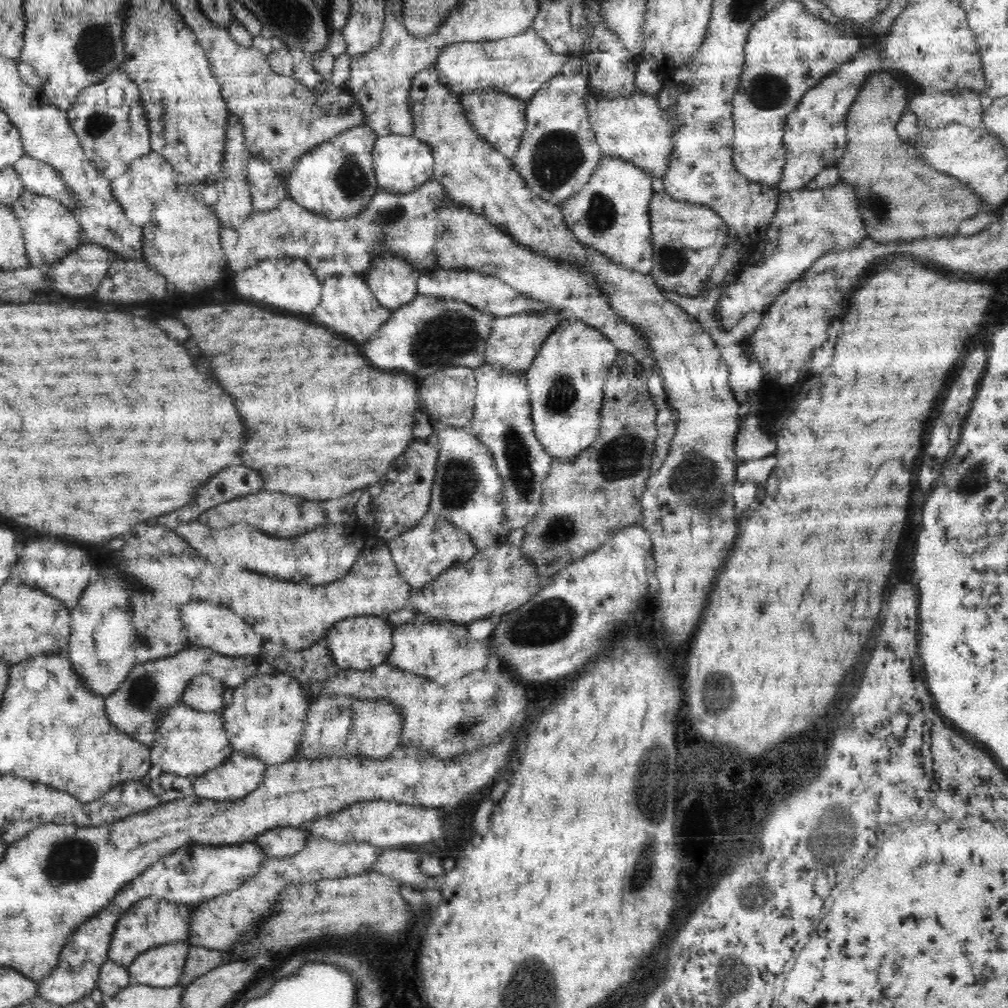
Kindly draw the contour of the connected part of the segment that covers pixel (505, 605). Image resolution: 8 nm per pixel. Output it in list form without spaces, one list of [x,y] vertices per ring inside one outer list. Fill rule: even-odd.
[[[506,542],[498,547],[477,551],[470,562],[444,570],[426,588],[411,588],[408,605],[414,607],[423,620],[470,625],[474,620],[490,617],[497,619],[524,606],[542,588],[536,568],[526,557],[522,557],[520,546],[510,546]]]

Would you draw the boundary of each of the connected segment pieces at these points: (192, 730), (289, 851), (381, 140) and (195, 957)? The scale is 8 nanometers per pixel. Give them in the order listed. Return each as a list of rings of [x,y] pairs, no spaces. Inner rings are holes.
[[[180,703],[159,716],[157,732],[158,739],[155,739],[151,748],[151,764],[158,764],[163,773],[195,778],[226,763],[231,754],[235,753],[220,712],[204,713],[186,703]]]
[[[278,826],[258,836],[254,844],[262,847],[266,858],[286,858],[304,850],[311,837],[304,827]]]
[[[388,134],[378,136],[372,150],[372,160],[380,190],[396,194],[408,194],[421,184],[433,179],[435,168],[432,150],[414,135]]]
[[[190,945],[184,972],[182,972],[180,982],[178,983],[186,988],[203,974],[214,970],[217,966],[222,966],[224,963],[226,963],[225,952],[203,946]]]

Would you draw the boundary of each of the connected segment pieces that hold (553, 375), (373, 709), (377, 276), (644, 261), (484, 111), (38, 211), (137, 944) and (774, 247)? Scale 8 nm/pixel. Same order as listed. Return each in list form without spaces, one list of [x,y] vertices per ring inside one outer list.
[[[560,313],[558,326],[546,338],[526,372],[535,435],[552,458],[573,461],[594,444],[601,425],[606,376],[618,356],[618,347],[598,329]]]
[[[350,695],[318,697],[310,703],[298,754],[292,759],[351,757],[360,754],[376,759],[389,757],[400,743],[400,733],[402,733],[402,713],[400,712],[394,703],[387,702],[386,699],[354,699]]]
[[[382,250],[377,255],[371,255],[371,267],[365,274],[366,283],[370,291],[380,301],[382,306],[395,311],[397,308],[408,304],[417,294],[420,270],[404,259],[394,257],[388,250]]]
[[[603,154],[590,180],[560,207],[566,225],[584,247],[598,250],[631,271],[650,274],[654,254],[649,215],[652,196],[650,173],[631,162]]]
[[[474,90],[470,94],[460,95],[462,109],[474,131],[482,139],[486,139],[494,149],[504,156],[512,158],[522,142],[522,136],[526,130],[527,101],[523,101],[509,94],[496,90]]]
[[[24,190],[12,208],[22,228],[30,267],[44,269],[52,266],[54,262],[79,250],[85,243],[82,227],[75,214],[53,198]]]
[[[156,897],[142,898],[138,900],[130,910],[122,913],[117,920],[114,934],[110,942],[108,958],[119,965],[129,967],[134,959],[146,950],[172,944],[174,942],[190,941],[190,914],[194,906],[185,905],[159,899]]]
[[[840,179],[826,188],[781,191],[766,238],[759,243],[754,255],[750,254],[750,258],[738,267],[739,277],[726,286],[717,301],[715,307],[718,307],[722,319],[721,328],[730,331],[744,314],[768,308],[768,304],[786,292],[790,284],[796,282],[818,258],[830,250],[852,250],[866,240],[866,236],[868,234],[858,211],[858,195],[854,185]]]

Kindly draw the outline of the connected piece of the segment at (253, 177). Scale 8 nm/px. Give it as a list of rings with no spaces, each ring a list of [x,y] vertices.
[[[253,155],[246,162],[246,181],[252,193],[253,208],[258,211],[275,209],[281,200],[289,197],[284,177],[262,157]]]

